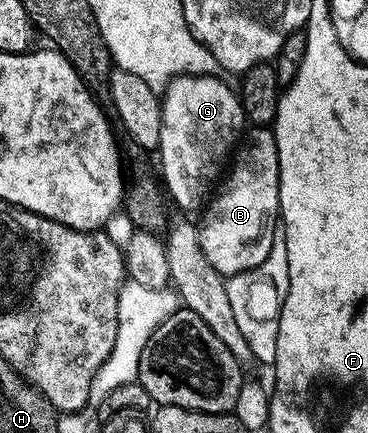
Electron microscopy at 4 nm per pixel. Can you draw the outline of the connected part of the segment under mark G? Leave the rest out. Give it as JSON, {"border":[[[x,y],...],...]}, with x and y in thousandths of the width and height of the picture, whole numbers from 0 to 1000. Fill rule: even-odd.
{"border":[[[590,171],[481,176],[459,187],[435,224],[432,406],[457,460],[467,469],[473,462],[503,494],[524,494],[514,490],[543,483],[571,460],[671,286],[652,219],[636,206],[630,212],[595,178]]]}

